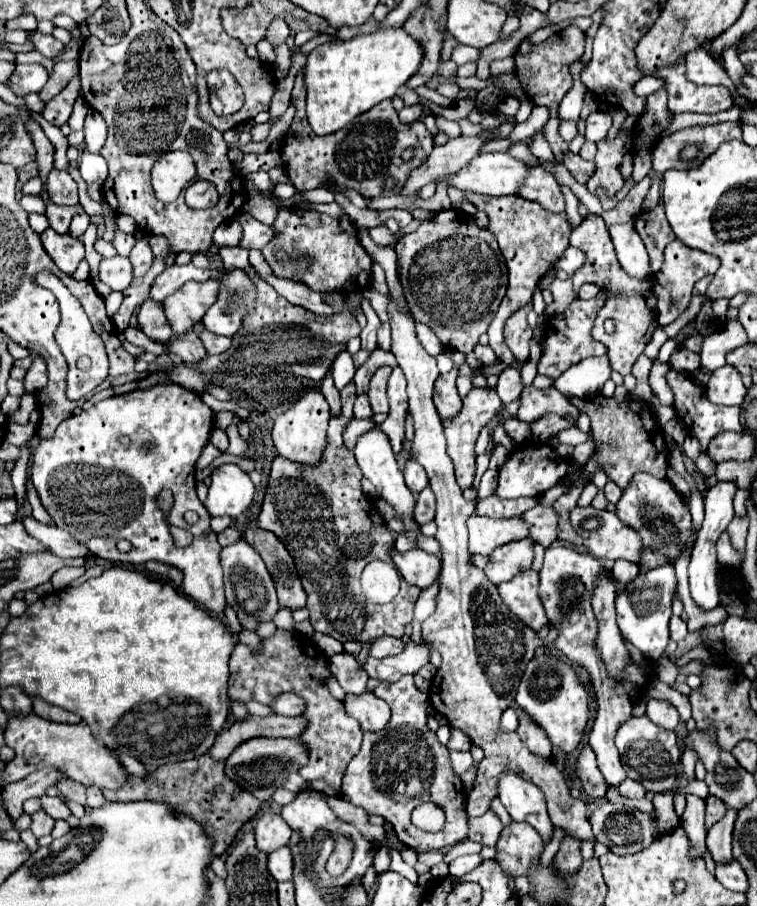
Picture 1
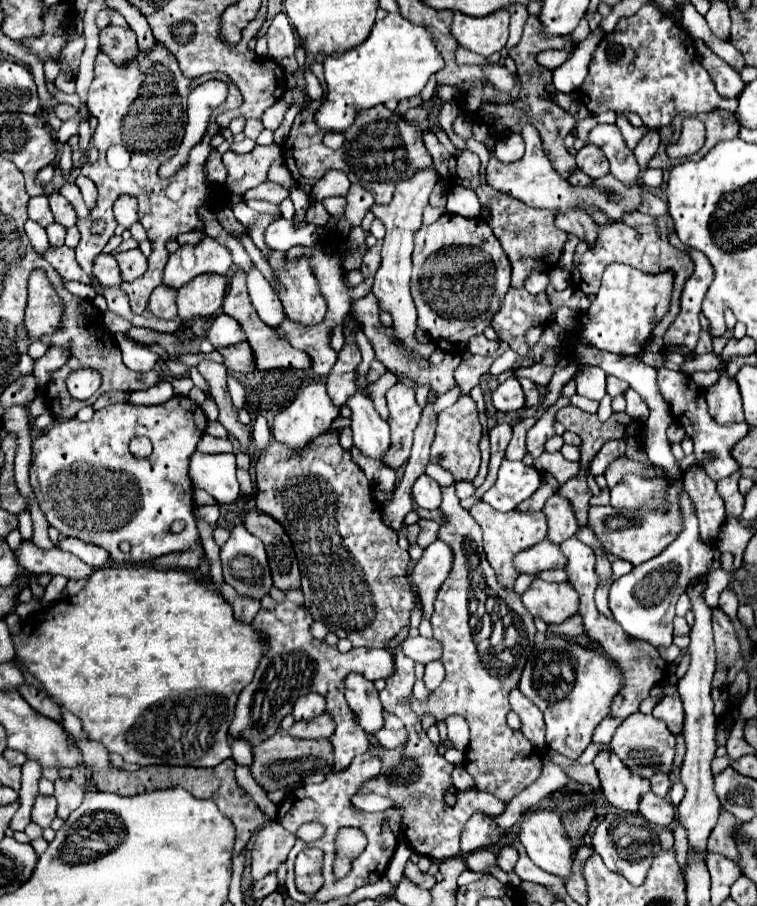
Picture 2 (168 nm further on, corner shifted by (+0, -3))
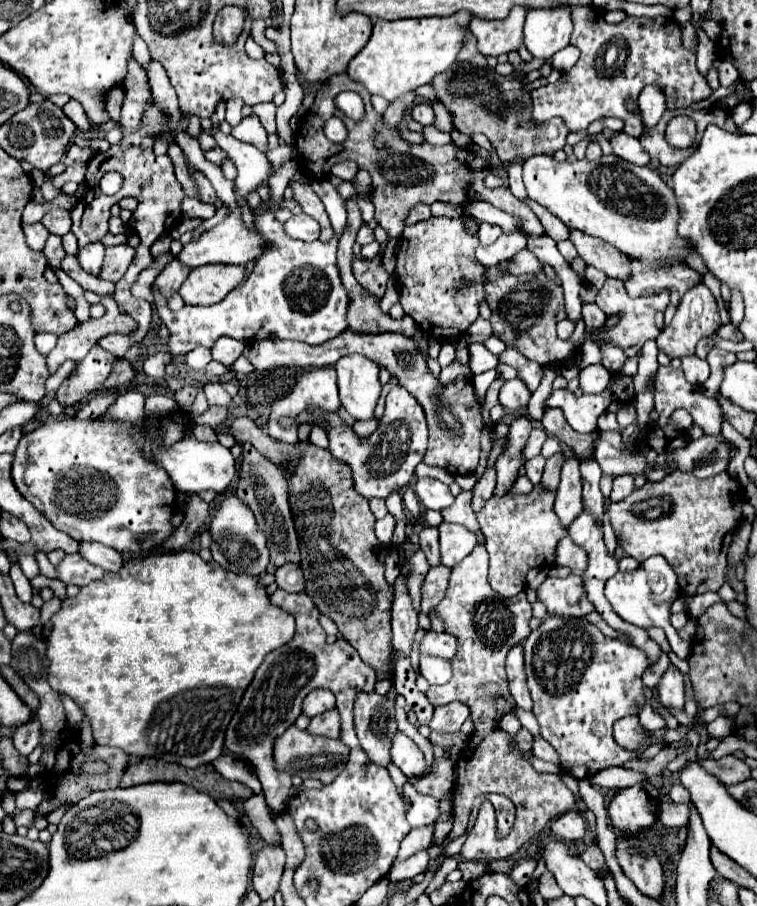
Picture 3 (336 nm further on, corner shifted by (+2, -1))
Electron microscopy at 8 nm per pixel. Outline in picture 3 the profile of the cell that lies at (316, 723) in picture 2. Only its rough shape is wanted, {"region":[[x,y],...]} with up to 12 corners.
{"region":[[332,708],[312,718],[310,734],[340,738],[340,716]]}

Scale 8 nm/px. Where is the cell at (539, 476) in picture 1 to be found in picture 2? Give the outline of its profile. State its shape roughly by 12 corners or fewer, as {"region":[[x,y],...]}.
{"region":[[504,460],[496,484],[482,496],[510,512],[542,484],[524,462]]}

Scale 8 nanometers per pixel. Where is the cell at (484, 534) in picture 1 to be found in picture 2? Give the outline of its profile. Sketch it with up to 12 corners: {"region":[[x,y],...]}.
{"region":[[470,508],[498,582],[518,578],[512,556],[546,538],[542,512]]}

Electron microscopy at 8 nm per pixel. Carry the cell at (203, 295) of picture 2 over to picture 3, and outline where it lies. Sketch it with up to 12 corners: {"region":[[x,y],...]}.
{"region":[[236,264],[192,268],[180,294],[212,306],[246,278]]}

